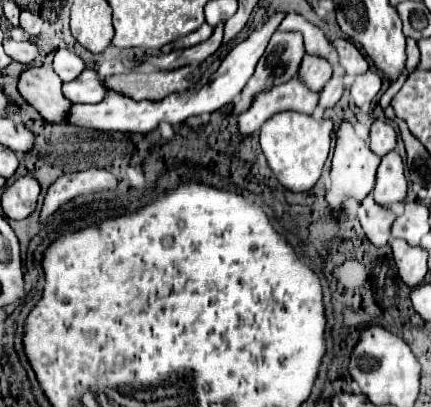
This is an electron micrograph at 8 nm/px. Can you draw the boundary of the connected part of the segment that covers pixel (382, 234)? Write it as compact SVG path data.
M372 196L364 198L364 204L358 206L358 218L362 224L362 230L372 246L386 246L390 242L392 224L396 220L394 212L388 208L380 208Z

